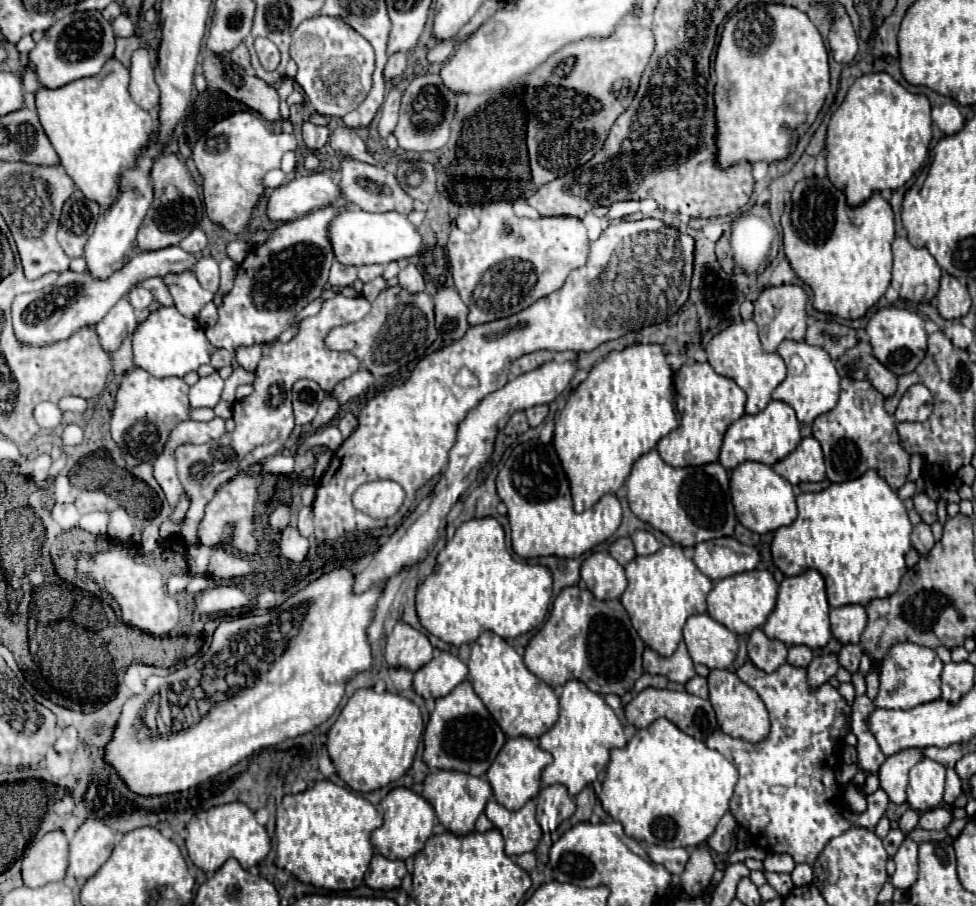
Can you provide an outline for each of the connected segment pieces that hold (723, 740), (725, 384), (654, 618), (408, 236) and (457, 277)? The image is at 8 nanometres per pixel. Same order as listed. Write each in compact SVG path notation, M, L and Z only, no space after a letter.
M747 661L737 675L759 693L771 717L771 733L761 743L735 741L719 729L707 739L707 747L727 755L739 771L731 799L731 813L737 823L741 827L745 825L751 837L767 851L787 851L795 863L809 861L809 865L813 865L821 849L845 829L875 829L887 809L883 789L869 795L869 807L861 815L845 811L839 801L841 787L835 781L837 737L841 743L847 733L845 713L849 705L837 689L825 683L817 693L811 693L805 685L805 669L797 669L789 663L773 673L765 673Z
M709 363L683 365L675 373L673 383L681 425L657 443L659 457L673 467L697 467L717 461L727 427L745 415L745 393L733 379L717 375Z
M661 547L655 555L635 557L627 567L627 589L621 597L633 627L647 647L659 657L671 657L683 639L683 625L687 617L705 613L705 599L713 587L713 581L705 577L697 565L683 555L681 547Z
M347 209L329 227L329 237L333 241L333 251L337 261L345 265L371 265L371 263L391 263L415 257L421 249L421 233L407 219L405 213L369 213L363 209Z
M503 201L491 203L481 213L481 223L473 233L463 233L453 227L447 241L447 255L451 263L451 275L455 287L469 307L469 325L481 325L489 321L497 321L503 317L511 317L537 299L547 297L555 289L559 289L565 277L587 263L589 257L589 237L581 219L577 217L539 217L539 219L521 219L513 213L513 209L505 209Z

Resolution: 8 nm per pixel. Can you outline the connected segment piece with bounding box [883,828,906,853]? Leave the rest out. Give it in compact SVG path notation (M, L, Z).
M899 828L891 829L887 837L883 840L886 851L891 853L891 849L897 848L898 844L901 844L905 837Z

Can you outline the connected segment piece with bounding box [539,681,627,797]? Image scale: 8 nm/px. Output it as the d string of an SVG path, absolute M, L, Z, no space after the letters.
M567 681L559 699L559 721L539 737L539 747L553 755L553 763L541 773L541 783L545 787L565 785L569 795L577 797L607 767L611 751L625 747L625 743L623 727L603 697L589 691L581 681Z

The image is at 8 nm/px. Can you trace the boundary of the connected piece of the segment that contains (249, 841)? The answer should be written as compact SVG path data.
M239 801L193 815L191 821L187 823L185 845L187 845L189 859L195 863L195 867L203 869L207 875L215 873L231 857L237 859L243 869L251 869L259 865L271 849L271 841L265 827L261 827L255 821L255 813Z

